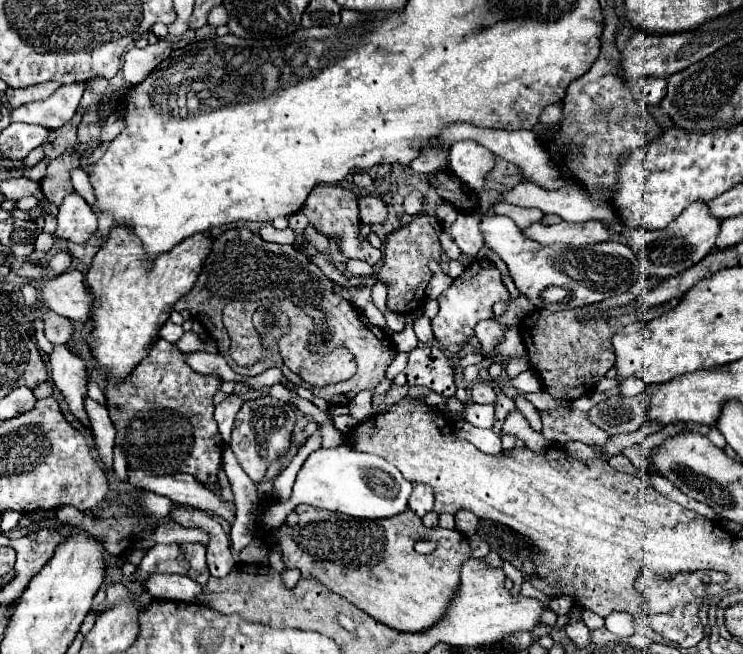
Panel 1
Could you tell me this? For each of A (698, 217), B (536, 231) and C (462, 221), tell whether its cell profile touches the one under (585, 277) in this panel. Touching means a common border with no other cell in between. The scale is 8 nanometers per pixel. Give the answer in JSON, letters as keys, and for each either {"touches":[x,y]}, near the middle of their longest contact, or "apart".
{"A":{"touches":[636,256]},"B":{"touches":[561,243]},"C":{"touches":[480,231]}}

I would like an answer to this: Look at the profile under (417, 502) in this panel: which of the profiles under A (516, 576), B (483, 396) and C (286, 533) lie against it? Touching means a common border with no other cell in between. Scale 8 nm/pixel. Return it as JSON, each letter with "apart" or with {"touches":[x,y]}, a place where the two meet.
{"A":"apart","B":"apart","C":{"touches":[414,512]}}

